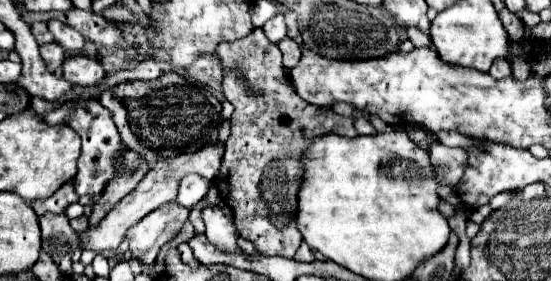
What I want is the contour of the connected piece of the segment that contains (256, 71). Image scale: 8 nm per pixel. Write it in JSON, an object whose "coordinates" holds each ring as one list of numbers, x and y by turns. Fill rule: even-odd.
{"coordinates":[[254,30,252,34,242,38,242,42,222,42,216,54,222,58,222,64,226,66,226,78,222,84,224,96,235,110,232,114,232,122,230,122,232,124,230,138,226,142,222,168,220,168,220,174,214,178,214,186,218,186,220,196,224,196,222,198,224,204,232,210,234,224,242,238,250,240,256,246,256,250,264,256,294,258,302,242,302,234,298,234,298,228,296,228,296,210,298,210,296,192,302,178,302,166,300,166,302,150,310,144,312,138,322,136,326,132,336,132,340,136,354,138,356,130,352,126,352,116,340,116,340,114,334,114,330,108,320,108,302,100,294,92,294,86,284,72,282,54,278,46,272,44,264,36,262,30],[236,66,244,72,248,86,260,94,246,94,246,86,238,82,238,76,234,72]]}

